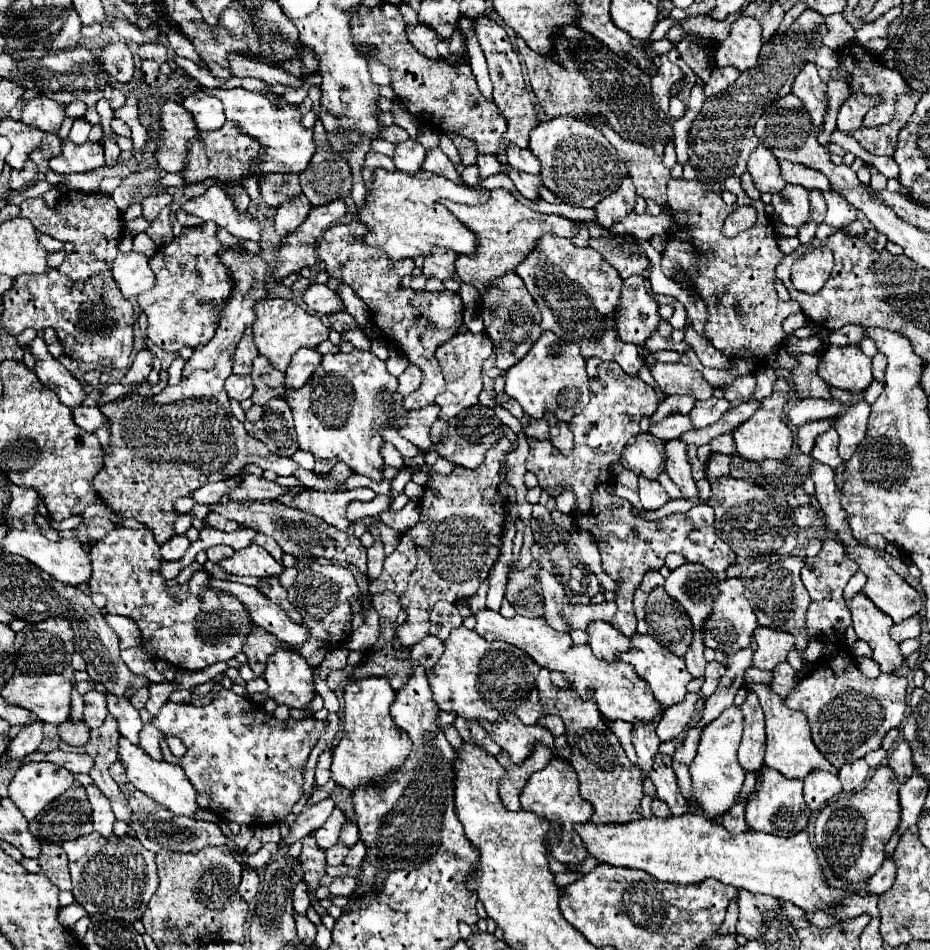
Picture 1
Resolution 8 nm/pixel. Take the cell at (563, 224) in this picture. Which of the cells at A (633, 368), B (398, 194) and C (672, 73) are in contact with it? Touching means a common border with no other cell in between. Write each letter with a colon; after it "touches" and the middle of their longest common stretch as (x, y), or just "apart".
A: touches (536, 246)
B: touches (462, 221)
C: apart

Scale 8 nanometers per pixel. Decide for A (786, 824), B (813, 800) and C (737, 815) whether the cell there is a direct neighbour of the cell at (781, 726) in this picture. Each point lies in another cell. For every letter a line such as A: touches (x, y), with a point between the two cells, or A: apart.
A: touches (782, 774)
B: touches (821, 770)
C: apart

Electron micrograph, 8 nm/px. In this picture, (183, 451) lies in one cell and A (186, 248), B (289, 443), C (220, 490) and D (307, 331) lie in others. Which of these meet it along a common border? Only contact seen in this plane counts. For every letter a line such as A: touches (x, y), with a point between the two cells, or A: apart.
A: touches (228, 298)
B: touches (263, 443)
C: touches (210, 482)
D: touches (253, 308)

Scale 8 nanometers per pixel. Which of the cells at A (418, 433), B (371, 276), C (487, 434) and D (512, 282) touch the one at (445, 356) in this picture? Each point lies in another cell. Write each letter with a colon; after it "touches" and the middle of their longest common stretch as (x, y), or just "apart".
A: touches (439, 409)
B: touches (440, 366)
C: touches (458, 412)
D: touches (491, 340)

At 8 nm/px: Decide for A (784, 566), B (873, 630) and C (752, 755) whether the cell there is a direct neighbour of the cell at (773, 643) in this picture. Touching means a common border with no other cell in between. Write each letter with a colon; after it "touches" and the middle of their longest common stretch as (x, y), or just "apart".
A: touches (781, 630)
B: apart
C: apart

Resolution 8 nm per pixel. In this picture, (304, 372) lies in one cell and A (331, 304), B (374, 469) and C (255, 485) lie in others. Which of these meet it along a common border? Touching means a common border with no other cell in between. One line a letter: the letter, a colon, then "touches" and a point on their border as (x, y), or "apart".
A: apart
B: touches (311, 375)
C: apart

